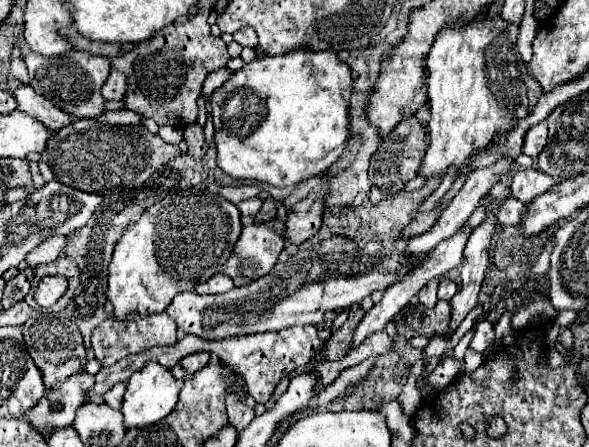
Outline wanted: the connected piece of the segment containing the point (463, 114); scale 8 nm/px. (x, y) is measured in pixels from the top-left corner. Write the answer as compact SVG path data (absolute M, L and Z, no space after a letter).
M478 18L470 24L456 24L454 28L446 28L438 34L428 58L426 58L426 86L428 86L428 106L430 106L430 122L428 122L428 136L430 146L422 160L422 166L418 174L424 180L440 178L446 172L468 174L468 166L472 162L472 156L478 150L488 148L494 138L500 134L508 134L512 128L516 128L520 118L526 118L530 114L530 102L526 94L526 78L528 68L522 64L518 48L516 48L516 36L518 26L508 24L500 18L488 20Z

